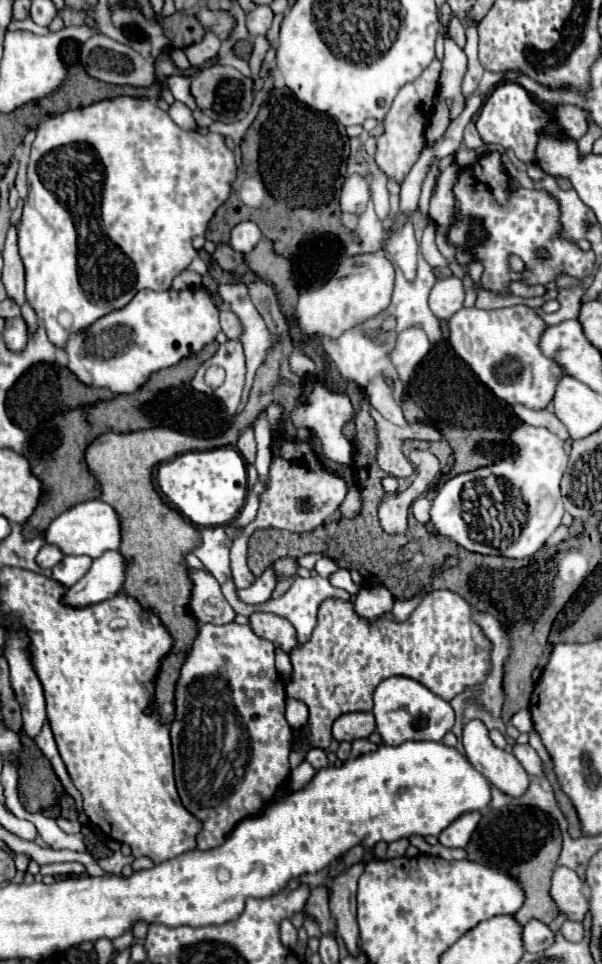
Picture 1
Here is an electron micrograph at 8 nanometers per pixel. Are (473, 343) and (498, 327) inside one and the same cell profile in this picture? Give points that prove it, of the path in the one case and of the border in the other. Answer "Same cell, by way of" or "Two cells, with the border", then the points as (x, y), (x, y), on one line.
Same cell, by way of (472, 337)

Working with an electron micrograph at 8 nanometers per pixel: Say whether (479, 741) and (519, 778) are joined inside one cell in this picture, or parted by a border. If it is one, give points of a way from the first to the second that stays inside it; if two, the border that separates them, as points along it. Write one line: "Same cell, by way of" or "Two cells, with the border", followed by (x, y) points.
Same cell, by way of (501, 762)

